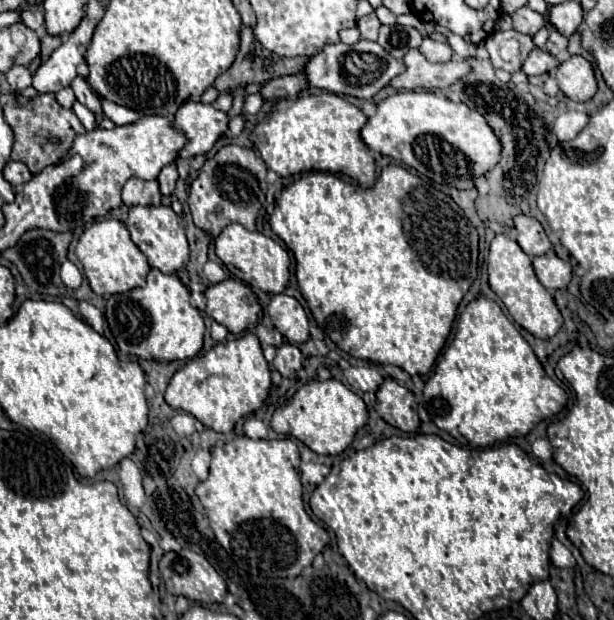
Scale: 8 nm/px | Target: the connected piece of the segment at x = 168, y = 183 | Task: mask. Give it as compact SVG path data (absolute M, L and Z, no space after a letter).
M174 164L164 166L164 168L160 170L160 174L158 174L156 180L158 180L158 184L160 184L160 192L162 192L164 196L170 196L170 194L174 192L174 184L176 184L176 180L178 180L176 166L174 166Z

